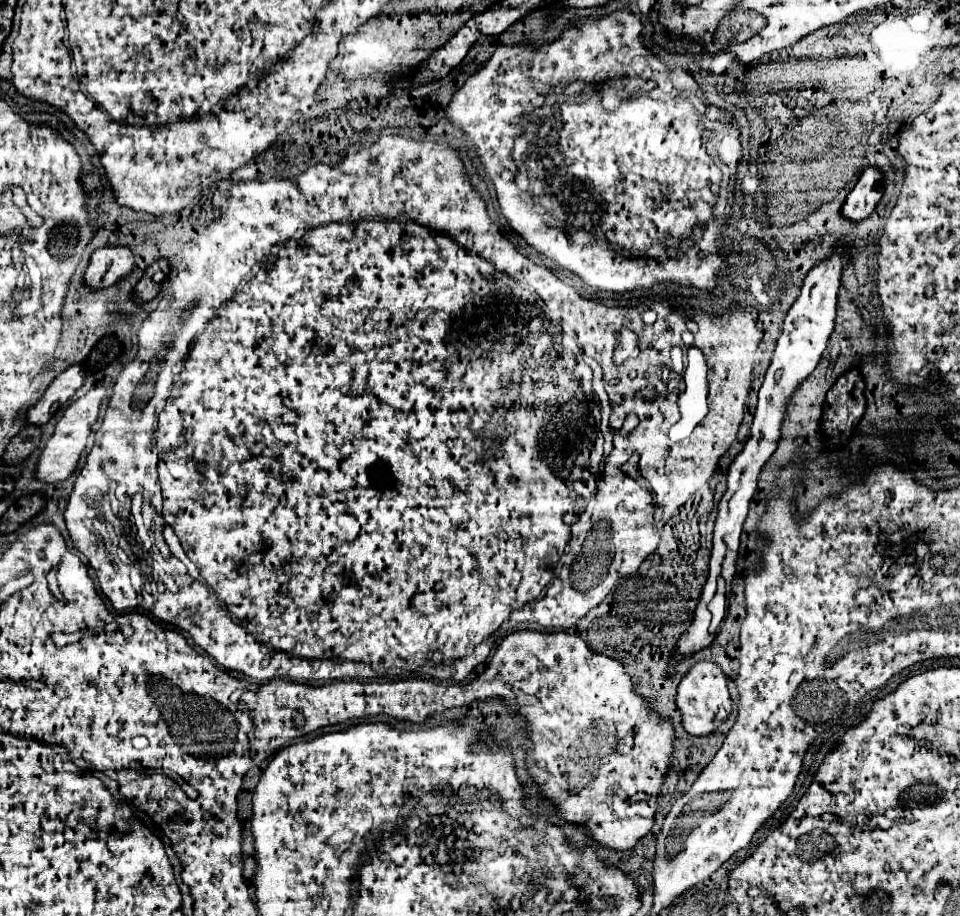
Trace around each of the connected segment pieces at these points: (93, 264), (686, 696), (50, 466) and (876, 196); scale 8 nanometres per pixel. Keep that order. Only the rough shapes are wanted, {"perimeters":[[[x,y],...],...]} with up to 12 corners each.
{"perimeters":[[[128,247],[92,253],[84,281],[92,289],[112,287],[132,273]],[[712,659],[680,681],[678,709],[690,735],[708,735],[732,709],[728,679]],[[104,385],[68,405],[36,475],[68,479],[86,447]],[[874,165],[862,171],[842,205],[852,221],[866,219],[884,193],[884,173]]]}

